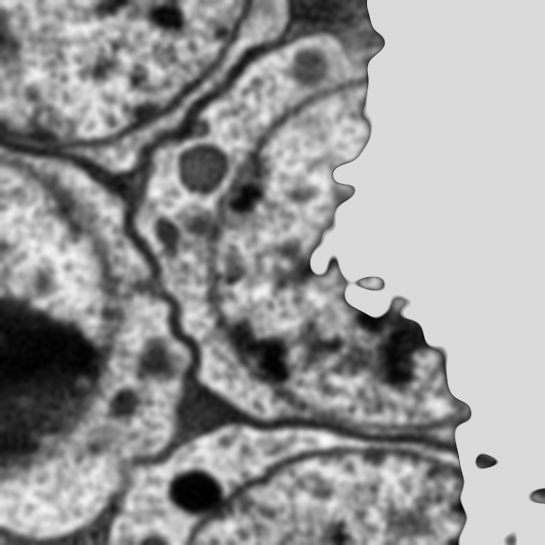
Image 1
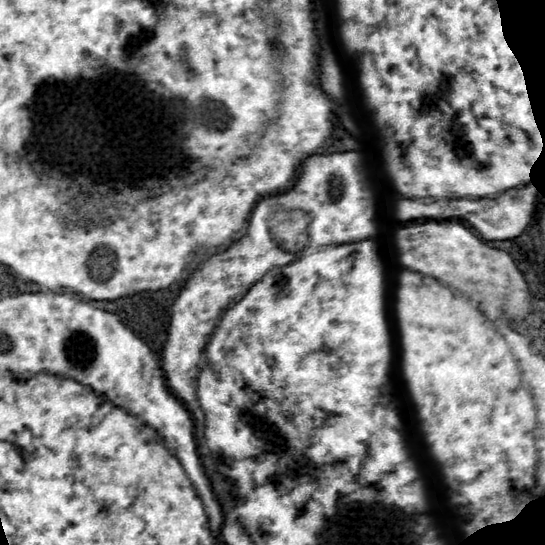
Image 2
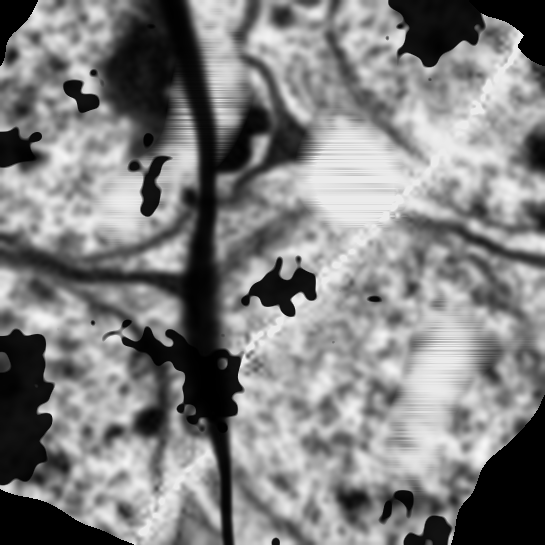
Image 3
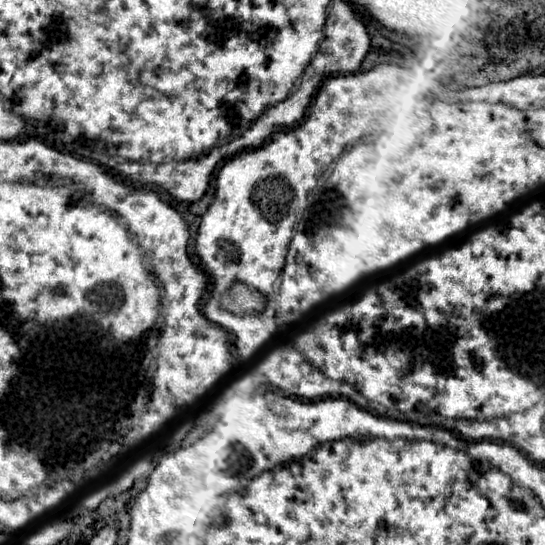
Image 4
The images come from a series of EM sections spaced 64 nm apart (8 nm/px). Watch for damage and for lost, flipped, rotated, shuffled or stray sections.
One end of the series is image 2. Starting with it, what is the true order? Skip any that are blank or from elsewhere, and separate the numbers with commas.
2, 4, 1, 3

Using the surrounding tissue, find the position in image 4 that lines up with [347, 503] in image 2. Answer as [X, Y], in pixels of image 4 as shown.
[493, 326]

